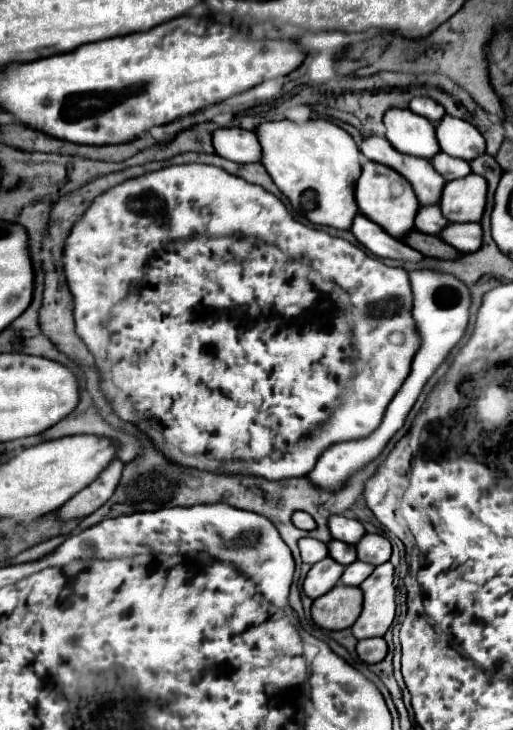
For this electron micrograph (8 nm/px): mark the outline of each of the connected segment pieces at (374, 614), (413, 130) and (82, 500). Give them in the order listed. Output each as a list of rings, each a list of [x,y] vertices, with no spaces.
[[[382,563],[374,573],[360,585],[364,591],[364,607],[356,623],[352,625],[352,635],[356,639],[382,637],[394,621],[394,567],[392,563]]]
[[[390,109],[384,115],[386,139],[400,153],[432,159],[440,147],[434,133],[434,123],[410,113],[410,109]]]
[[[114,459],[102,473],[100,477],[90,483],[86,489],[82,489],[80,493],[76,493],[70,501],[66,501],[62,507],[60,507],[60,519],[68,521],[68,519],[76,519],[76,517],[86,517],[90,513],[94,513],[100,505],[104,505],[118,481],[120,481],[120,475],[122,475],[122,469],[124,469],[124,463],[120,459]]]

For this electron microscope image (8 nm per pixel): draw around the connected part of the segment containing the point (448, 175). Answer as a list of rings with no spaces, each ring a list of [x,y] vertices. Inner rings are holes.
[[[438,153],[430,163],[446,181],[460,179],[460,177],[466,177],[466,175],[472,173],[470,163],[466,163],[462,159],[454,159],[454,157],[446,155],[446,153]]]

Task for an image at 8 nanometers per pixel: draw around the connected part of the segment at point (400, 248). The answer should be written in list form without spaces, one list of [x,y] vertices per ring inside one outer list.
[[[360,213],[356,215],[356,219],[352,223],[352,233],[376,257],[396,259],[396,261],[412,261],[412,263],[418,263],[424,259],[422,253],[418,253],[416,249],[406,247],[402,241],[390,237],[382,227],[378,227],[376,223],[372,223],[368,217],[364,217]]]

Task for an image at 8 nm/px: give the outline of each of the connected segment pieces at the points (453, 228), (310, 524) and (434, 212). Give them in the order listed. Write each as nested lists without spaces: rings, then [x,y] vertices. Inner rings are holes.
[[[450,223],[440,237],[460,253],[474,253],[482,245],[480,223]]]
[[[294,513],[292,515],[292,523],[298,527],[298,529],[304,529],[304,531],[312,531],[316,527],[314,519],[308,515],[308,513]]]
[[[430,205],[430,207],[420,207],[414,225],[422,233],[438,235],[448,225],[448,221],[444,219],[444,215],[440,211],[440,205]]]

